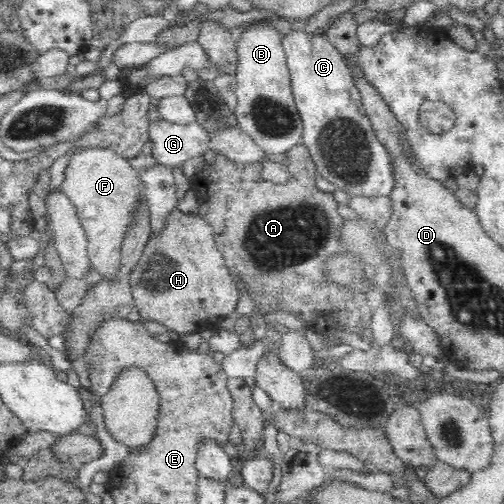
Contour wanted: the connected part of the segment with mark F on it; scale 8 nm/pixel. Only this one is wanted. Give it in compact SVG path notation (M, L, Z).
M90 146L74 153L65 169L65 178L61 185L62 191L76 207L80 223L86 230L87 256L94 266L97 277L108 281L116 281L121 267L121 249L125 233L131 224L137 201L143 192L139 173L130 165L129 159L106 147Z

